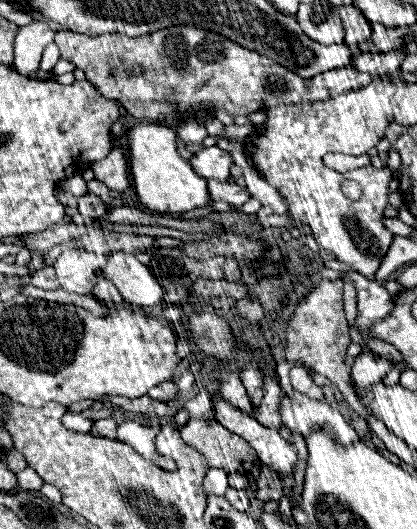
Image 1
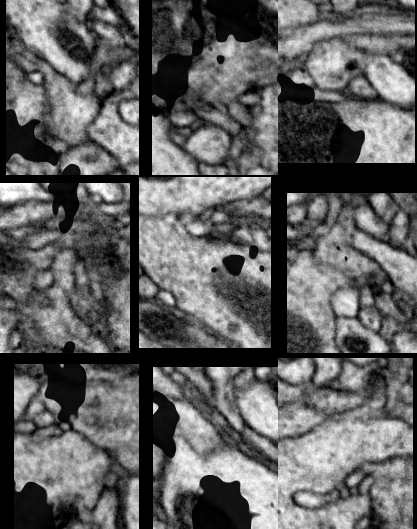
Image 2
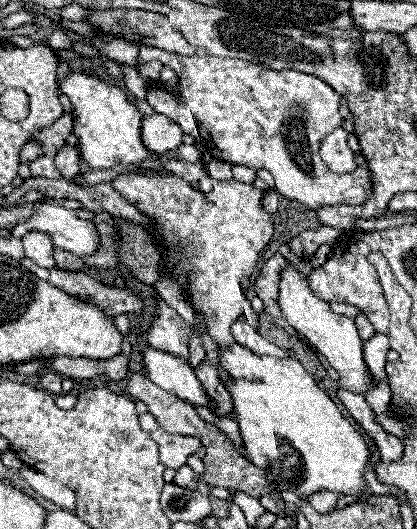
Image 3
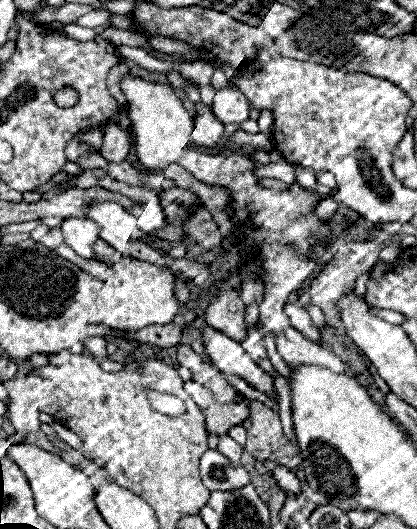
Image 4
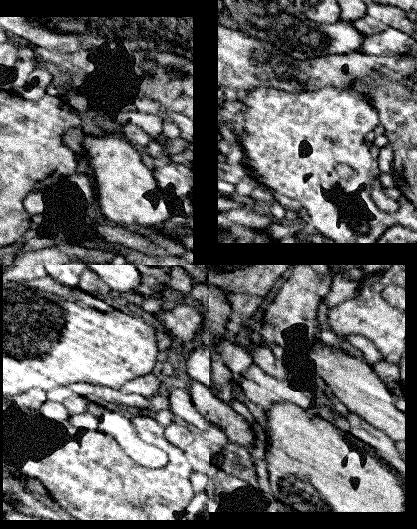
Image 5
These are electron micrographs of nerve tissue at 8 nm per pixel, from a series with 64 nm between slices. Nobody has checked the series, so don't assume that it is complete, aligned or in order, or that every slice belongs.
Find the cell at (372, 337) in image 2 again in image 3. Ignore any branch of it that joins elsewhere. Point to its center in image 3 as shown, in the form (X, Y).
(182, 506)

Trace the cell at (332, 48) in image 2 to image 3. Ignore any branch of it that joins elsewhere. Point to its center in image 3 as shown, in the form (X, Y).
(38, 246)

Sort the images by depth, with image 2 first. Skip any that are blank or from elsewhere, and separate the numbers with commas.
2, 1, 5, 4, 3

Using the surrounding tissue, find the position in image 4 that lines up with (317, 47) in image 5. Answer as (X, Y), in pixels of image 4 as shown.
(360, 21)

